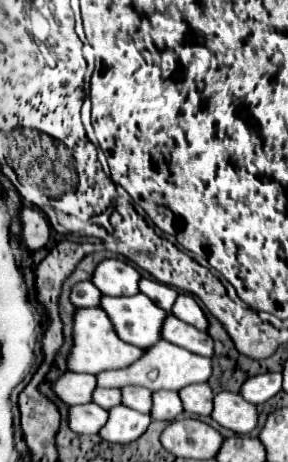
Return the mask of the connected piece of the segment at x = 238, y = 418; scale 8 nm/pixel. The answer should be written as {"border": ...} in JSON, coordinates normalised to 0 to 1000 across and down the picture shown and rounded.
{"border":[[[760,848],[747,853],[740,905],[774,922],[809,931],[816,939],[865,939],[892,926],[892,883],[844,866],[837,853]]]}

